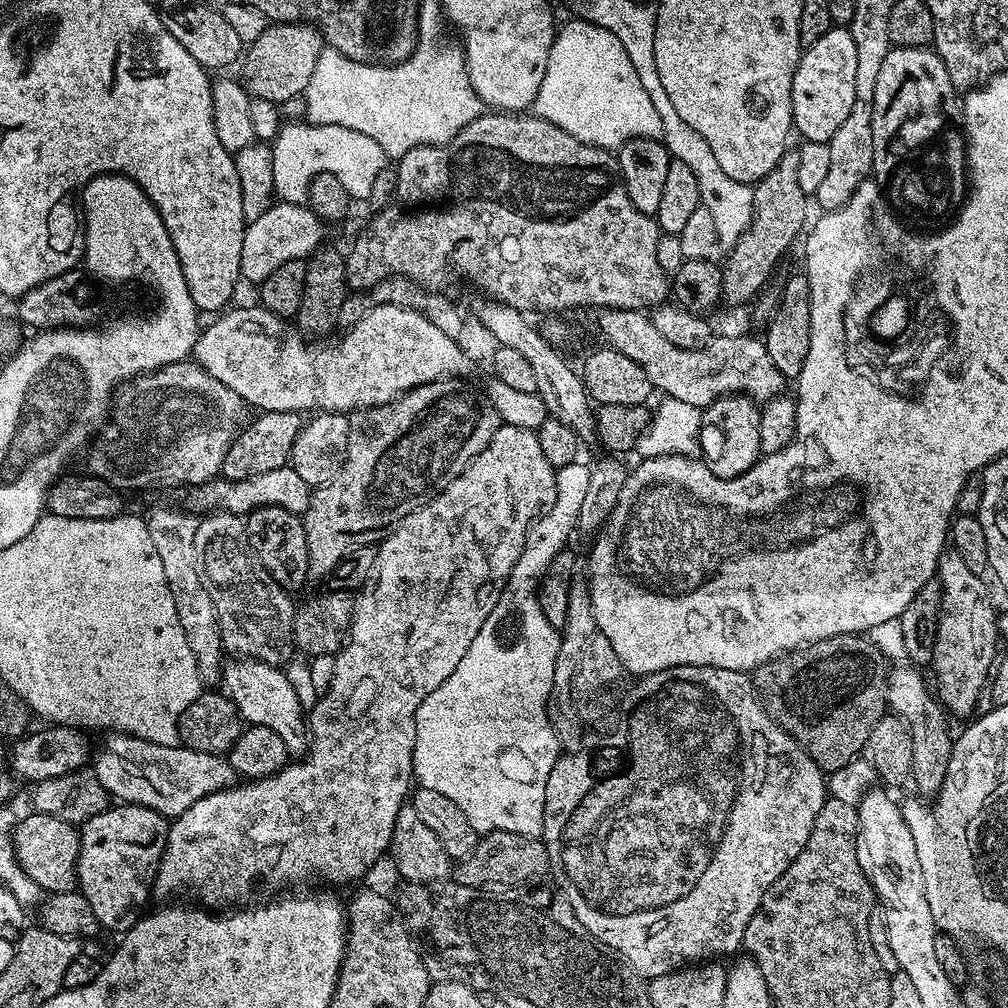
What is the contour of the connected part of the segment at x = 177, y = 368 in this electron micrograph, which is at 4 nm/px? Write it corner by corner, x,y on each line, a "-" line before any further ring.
195,359
179,360
173,364
168,364
164,368
158,368
154,372
145,372
131,380
129,380
132,388
121,387
115,393
114,403
110,408
110,419
103,425
102,436
104,432
104,440
97,439
91,445
96,451
96,470
98,478
102,478
111,488
117,490
125,490
124,488
146,488
153,481
156,482
174,482
176,484
190,484
189,486
197,486
213,479
219,473
222,462
226,458
226,450
230,450
230,446
236,441
237,434
246,423
246,405
240,399
238,394
234,394
234,390
230,390
222,382
218,382
218,378
214,378
204,367
197,364

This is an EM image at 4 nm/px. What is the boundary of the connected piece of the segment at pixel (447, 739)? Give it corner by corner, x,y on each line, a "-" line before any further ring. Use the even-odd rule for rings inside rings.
584,462
562,466
555,469
555,473
556,500
552,504
550,515
556,519
557,528
554,521
544,520
545,518
537,519
529,528
520,561
514,566
494,610
490,610
490,618
486,618
486,622
482,622
482,630
478,630
478,638
474,638
466,658
460,663
460,668
453,676
446,678
446,682
442,682
442,686
438,686
438,690
434,690
434,694
427,696
422,702
422,706
418,706
416,711
416,741
412,755
412,774
415,783
426,790
438,790
438,794
446,794
446,798
450,798
450,802
456,803
458,810
462,810
462,814
466,814
466,818
470,818
470,826
474,826
477,834
513,832
514,834
539,837
543,830
543,803
546,802
547,779
550,776
551,768
555,766
556,760
562,755
560,739
556,736
552,724
548,720
548,704
554,682
555,659
559,656
561,633
556,626
551,625
546,620
546,615
540,607
538,589
541,587
541,581
548,575
548,567
551,566
552,560
565,551
564,543
568,540
568,531
571,530
572,523
577,523
580,520
580,511
584,505
584,499
590,494
593,483
589,465
584,465

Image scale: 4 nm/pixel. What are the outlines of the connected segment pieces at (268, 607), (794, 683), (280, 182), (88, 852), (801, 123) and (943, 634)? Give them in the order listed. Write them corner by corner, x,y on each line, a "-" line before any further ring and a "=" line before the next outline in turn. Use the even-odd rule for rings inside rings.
217,510
205,515
200,520
198,534
194,534
194,558
198,578
202,586
206,586
206,594
210,594
210,602
214,602
214,610
218,614
220,641
229,653
240,658
261,660
267,664
283,665
293,655
292,613
293,597
285,592
274,578
260,565
256,553
248,545
248,535
244,529
244,520
233,512
=
864,634
793,648
758,666
751,677
769,718
790,733
825,774
842,769
863,753
870,730
886,712
886,661
=
285,123
275,140
271,141
274,162
274,196
286,204
304,204
310,182
318,174
334,174
346,186
353,201
367,201
374,190
374,178
380,169
380,151
374,138
358,134
346,126
325,124
=
140,804
110,806
79,829
80,853
76,863
78,891
90,902
96,921
105,929
120,924
135,908
150,900
156,867
164,853
169,821
=
844,26
832,27
832,29
826,34
822,34
822,38
818,38
818,42
809,44
803,49
800,58
800,65
798,65
794,70
794,82
792,83
792,123
794,125
795,131
797,133
801,132
801,137
803,137
804,140
809,140
810,142
822,142
823,144
827,144
828,140
831,138
834,132
838,130
838,128
842,126
846,118
849,117
850,112
854,107
855,100
855,78
857,77
858,65
857,53
857,47
854,46
854,38
851,37
849,29
=
945,550
941,553
936,571
940,581
940,611
936,617
936,641
931,662
931,667
936,668
934,688
941,705
953,717
971,717
976,712
980,695
983,692
985,695
998,656
998,612
992,609
988,588
983,584
985,581
962,562
957,552

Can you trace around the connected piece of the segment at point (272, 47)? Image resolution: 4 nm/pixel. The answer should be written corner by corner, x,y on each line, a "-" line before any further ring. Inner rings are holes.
269,23
253,44
247,45
242,56
244,76
242,83
249,96
266,98
284,106
287,100
303,97
310,78
314,75
314,66
318,66
318,56
326,47
324,37
313,24
277,24

